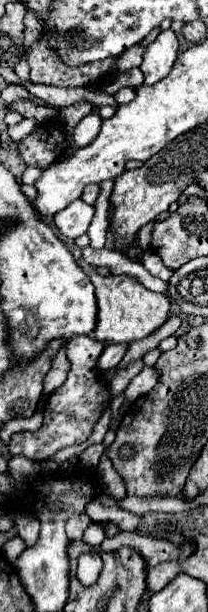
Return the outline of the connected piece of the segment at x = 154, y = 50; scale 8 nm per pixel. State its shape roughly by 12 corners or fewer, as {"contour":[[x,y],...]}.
{"contour":[[171,29],[145,49],[147,85],[169,75],[179,43]]}

